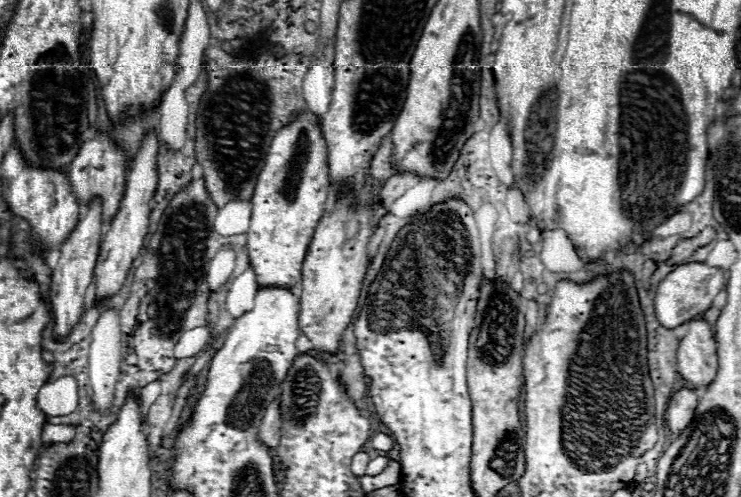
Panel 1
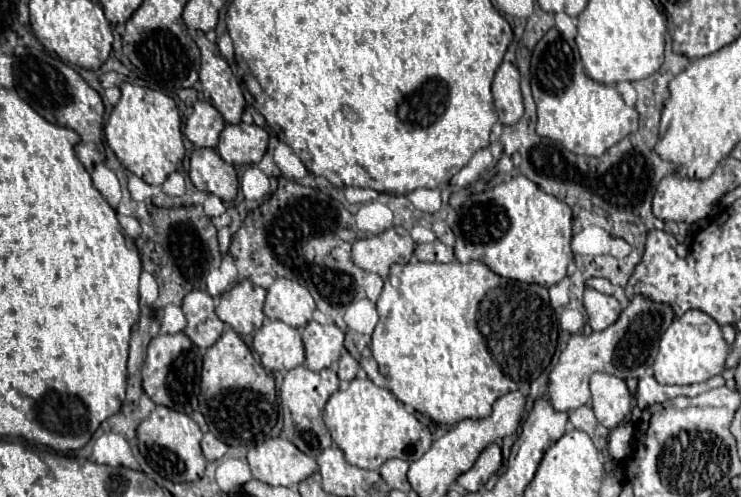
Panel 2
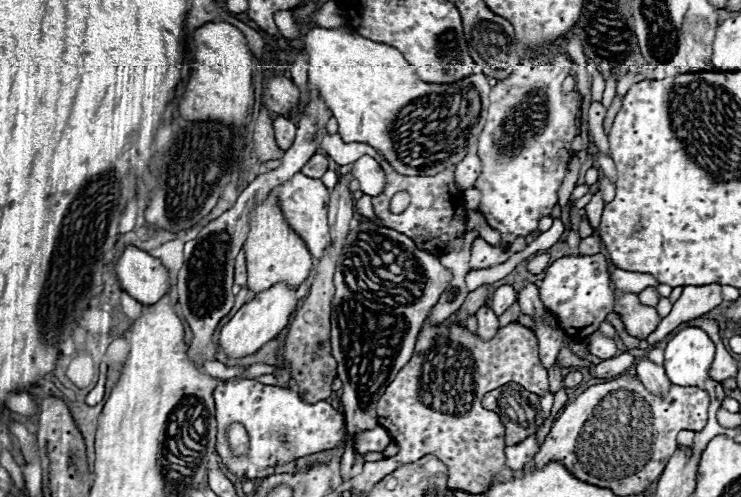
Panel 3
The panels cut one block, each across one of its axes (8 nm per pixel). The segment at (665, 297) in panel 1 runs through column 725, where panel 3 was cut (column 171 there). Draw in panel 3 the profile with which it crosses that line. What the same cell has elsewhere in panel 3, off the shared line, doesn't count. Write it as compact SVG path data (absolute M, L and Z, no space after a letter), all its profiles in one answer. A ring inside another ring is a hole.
M128 246L116 262L116 274L122 288L142 304L156 304L172 288L170 270L134 246Z

